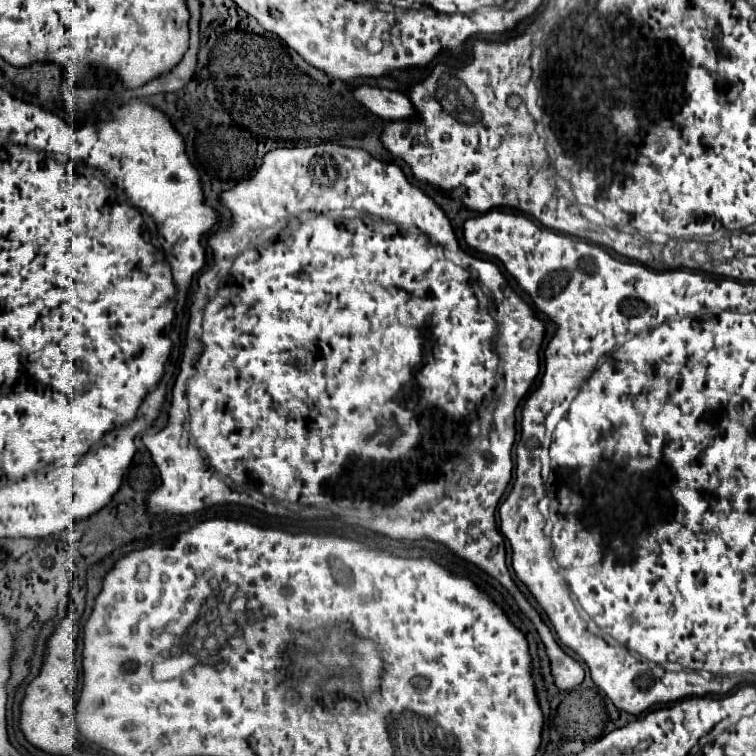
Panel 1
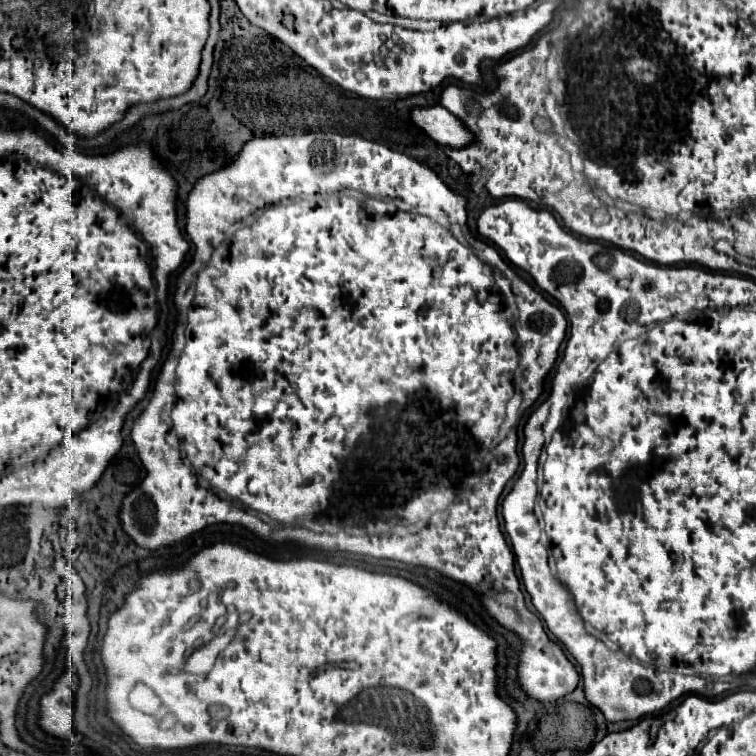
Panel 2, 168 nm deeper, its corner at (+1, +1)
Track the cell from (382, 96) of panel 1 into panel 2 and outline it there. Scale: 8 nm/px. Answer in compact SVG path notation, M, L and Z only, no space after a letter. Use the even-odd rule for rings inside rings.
M415 106L409 112L411 122L439 144L461 148L471 142L471 132L441 106Z

